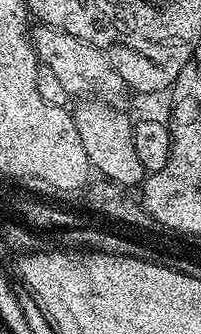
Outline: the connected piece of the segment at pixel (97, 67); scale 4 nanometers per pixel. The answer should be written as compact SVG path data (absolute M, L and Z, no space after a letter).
M36 25L31 32L31 43L35 46L35 54L42 65L48 66L61 84L65 84L68 96L94 96L99 100L119 100L125 91L123 77L113 68L107 55L93 44L81 40L77 36L69 36L69 32L58 30L52 26Z

